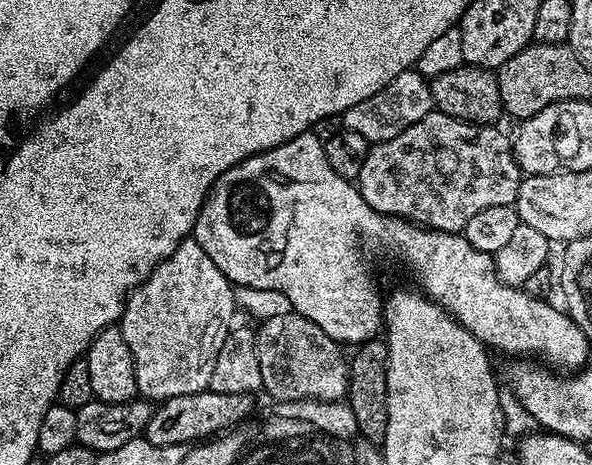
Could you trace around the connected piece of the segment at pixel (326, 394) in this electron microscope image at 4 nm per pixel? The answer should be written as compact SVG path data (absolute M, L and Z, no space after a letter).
M293 311L259 322L255 335L258 367L262 367L262 389L273 397L273 402L344 401L347 398L350 365L345 350L330 339L318 323Z

